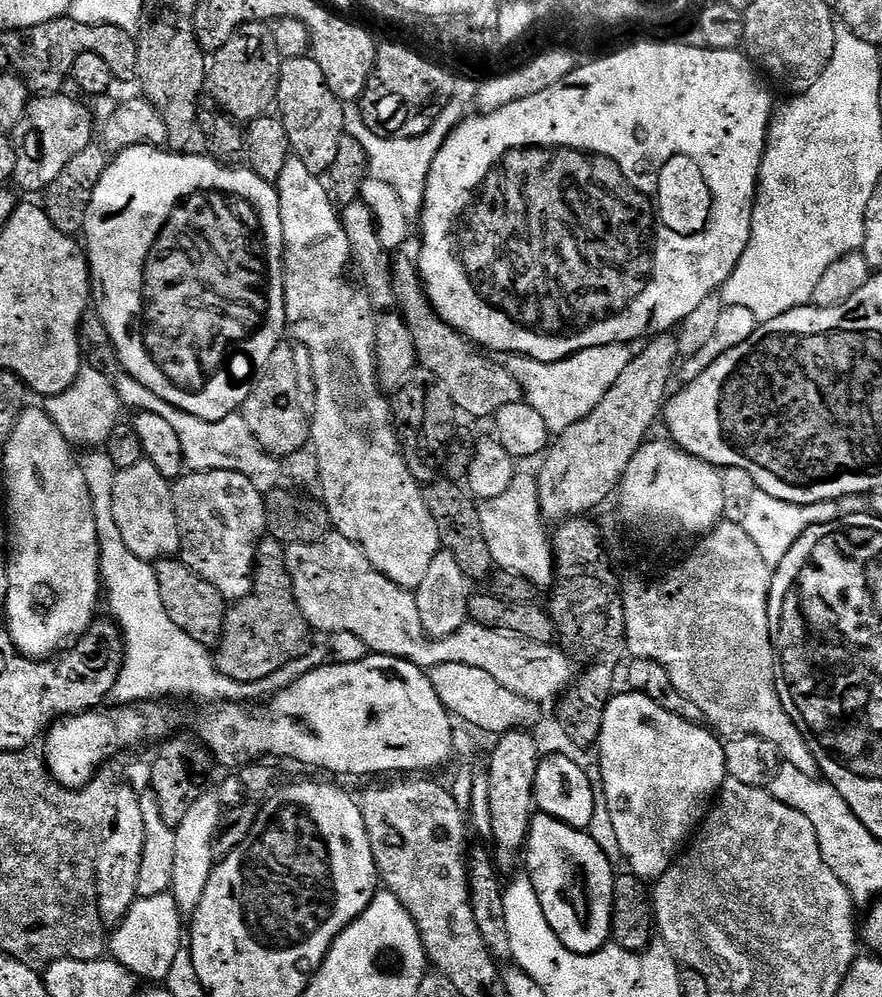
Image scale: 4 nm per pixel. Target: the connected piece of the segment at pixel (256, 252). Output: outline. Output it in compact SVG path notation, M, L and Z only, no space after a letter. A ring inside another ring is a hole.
M134 146L128 148L124 152L117 152L111 157L108 168L100 175L100 181L94 191L92 191L92 201L88 207L88 217L84 223L84 232L88 236L88 244L86 243L86 255L88 257L88 271L92 282L92 296L98 298L100 296L100 305L98 311L102 322L106 322L106 330L110 330L110 338L114 342L114 346L118 350L118 358L120 359L120 367L125 372L129 372L138 382L142 382L142 386L146 386L146 390L154 390L154 394L158 394L158 398L162 398L166 402L170 402L170 406L174 406L178 410L182 410L186 414L194 414L194 418L202 418L203 420L221 420L227 416L239 413L244 407L246 398L252 389L252 381L257 372L266 366L266 362L270 362L270 354L274 354L274 350L285 339L288 319L286 318L286 302L284 301L284 239L282 238L282 210L278 202L278 194L276 193L276 185L266 182L262 178L258 178L258 174L254 174L251 168L247 166L225 166L219 164L217 160L213 160L207 154L201 156L188 156L184 150L165 150L164 148L151 148L150 146Z

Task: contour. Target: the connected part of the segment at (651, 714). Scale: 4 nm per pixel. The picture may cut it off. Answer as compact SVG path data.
M624 690L621 696L613 695L609 699L602 718L599 748L600 780L604 783L602 800L608 803L608 820L612 823L616 844L632 867L629 868L631 875L645 882L655 882L677 859L681 848L676 840L687 841L697 831L710 801L724 785L728 776L724 744L711 727L686 722L686 718L662 710L658 702L650 702L650 698L640 692Z

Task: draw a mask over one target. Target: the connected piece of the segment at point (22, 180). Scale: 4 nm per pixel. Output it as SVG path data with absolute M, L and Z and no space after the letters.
M40 94L29 99L24 117L14 129L16 165L12 180L21 193L43 193L50 186L50 182L54 182L54 178L62 174L62 166L66 166L70 158L82 154L82 150L86 150L86 146L93 143L92 116L88 113L87 106L79 104L75 95L64 95Z

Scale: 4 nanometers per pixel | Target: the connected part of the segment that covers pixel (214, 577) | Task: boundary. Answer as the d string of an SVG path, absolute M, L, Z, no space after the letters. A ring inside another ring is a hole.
M210 470L209 472L193 472L185 471L184 475L178 479L171 481L172 485L172 501L174 502L174 510L178 518L178 530L180 531L180 551L178 558L186 566L190 566L190 570L194 570L194 574L198 574L202 578L206 578L206 582L210 582L210 586L214 586L214 590L218 590L218 594L224 596L225 601L235 602L246 598L246 594L252 592L252 574L256 571L256 551L260 545L260 541L264 539L268 532L268 519L266 518L266 506L264 505L265 493L257 490L254 482L250 482L250 478L246 478L237 472L230 470Z

